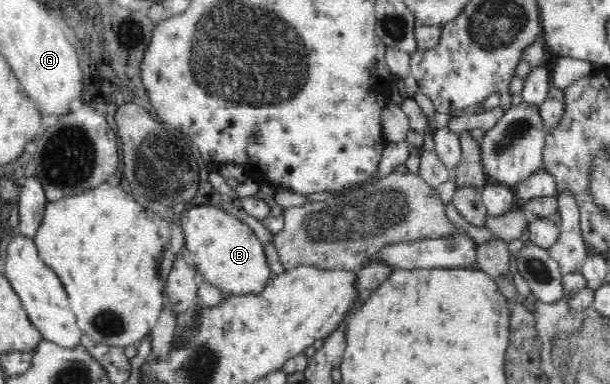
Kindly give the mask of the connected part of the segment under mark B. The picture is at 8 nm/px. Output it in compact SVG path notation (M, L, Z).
M219 205L181 209L181 229L185 235L185 249L191 253L199 277L218 287L223 294L247 295L263 291L270 278L263 243L234 213L225 212Z

